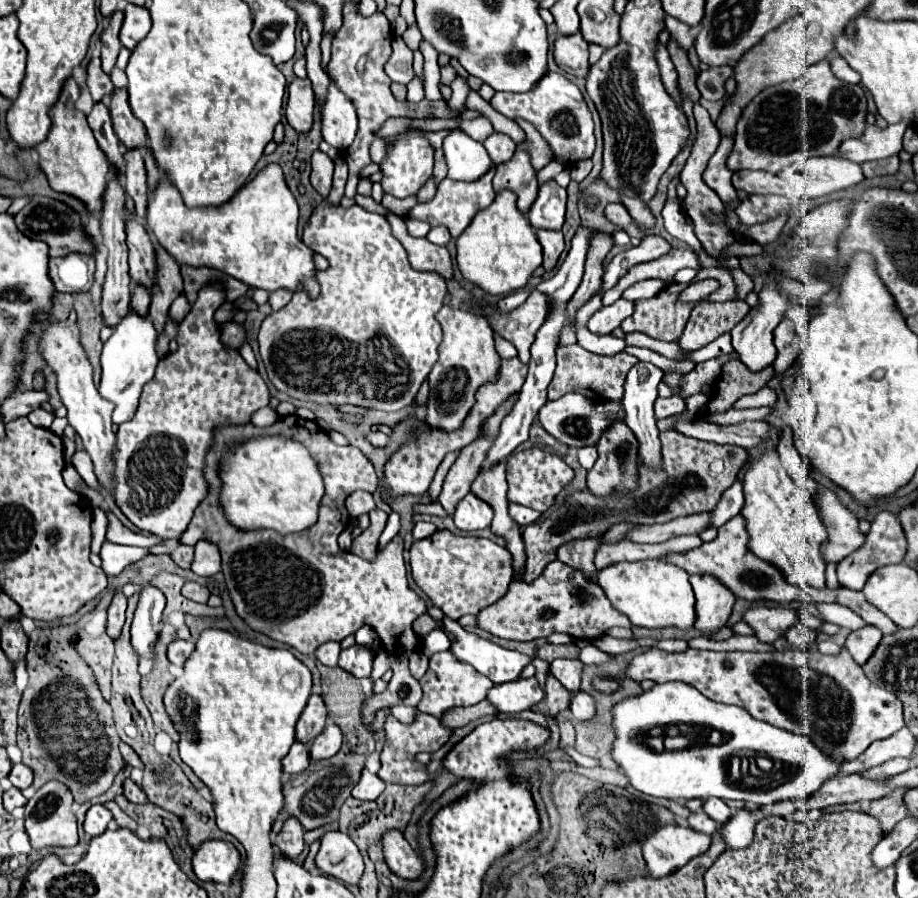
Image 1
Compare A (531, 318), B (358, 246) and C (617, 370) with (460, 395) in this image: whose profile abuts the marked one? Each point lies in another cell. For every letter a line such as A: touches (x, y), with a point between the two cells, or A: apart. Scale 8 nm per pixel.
A: touches (490, 322)
B: touches (441, 339)
C: apart

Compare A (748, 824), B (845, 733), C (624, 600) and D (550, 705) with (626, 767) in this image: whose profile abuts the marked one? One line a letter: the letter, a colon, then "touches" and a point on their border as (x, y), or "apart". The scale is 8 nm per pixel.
A: touches (767, 804)
B: touches (752, 716)
C: apart
D: apart

